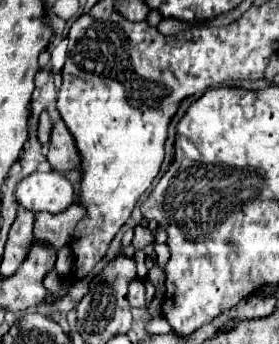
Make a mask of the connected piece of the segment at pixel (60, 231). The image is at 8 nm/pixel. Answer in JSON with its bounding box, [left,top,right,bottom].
[33,204,85,252]

